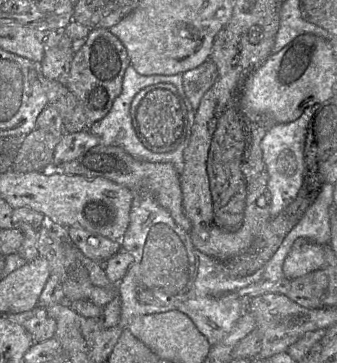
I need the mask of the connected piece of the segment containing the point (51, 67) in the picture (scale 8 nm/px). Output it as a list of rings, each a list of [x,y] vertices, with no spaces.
[[[63,34],[56,46],[46,50],[41,62],[41,73],[44,78],[66,85],[74,54],[72,39]]]

